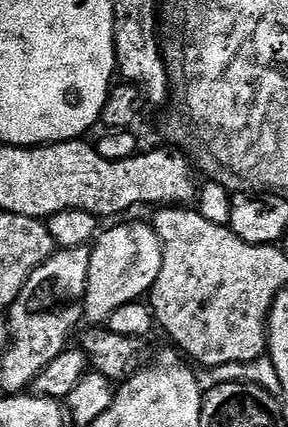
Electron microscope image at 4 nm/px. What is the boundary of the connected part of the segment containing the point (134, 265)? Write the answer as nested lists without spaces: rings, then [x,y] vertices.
[[[148,222],[121,223],[110,231],[102,230],[89,252],[91,269],[87,277],[87,293],[83,315],[90,324],[104,324],[111,313],[128,303],[148,296],[161,268],[161,238]]]

